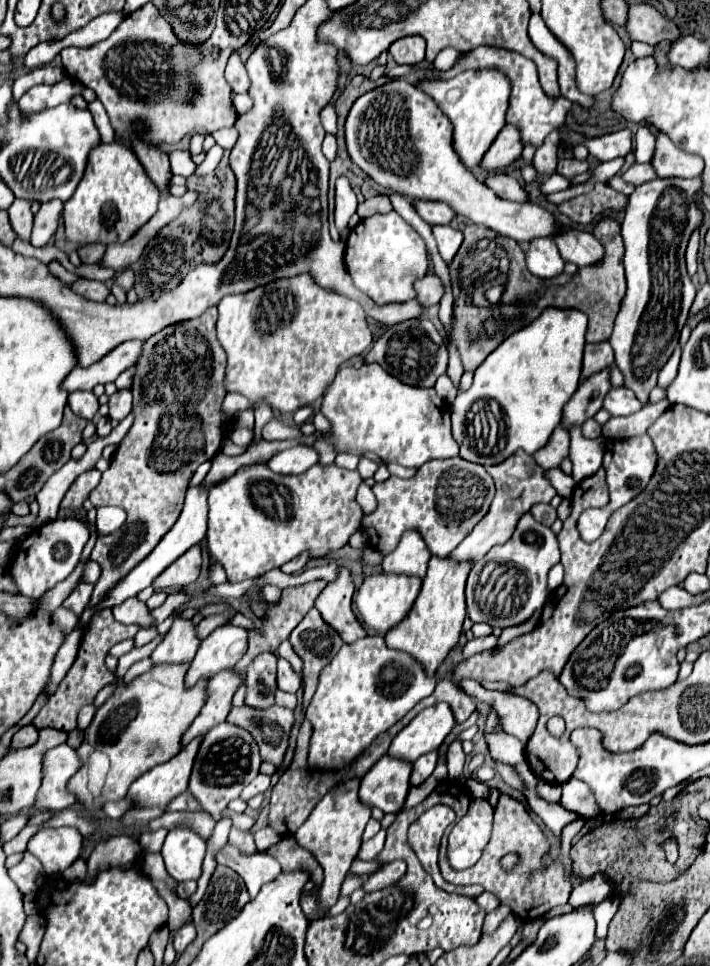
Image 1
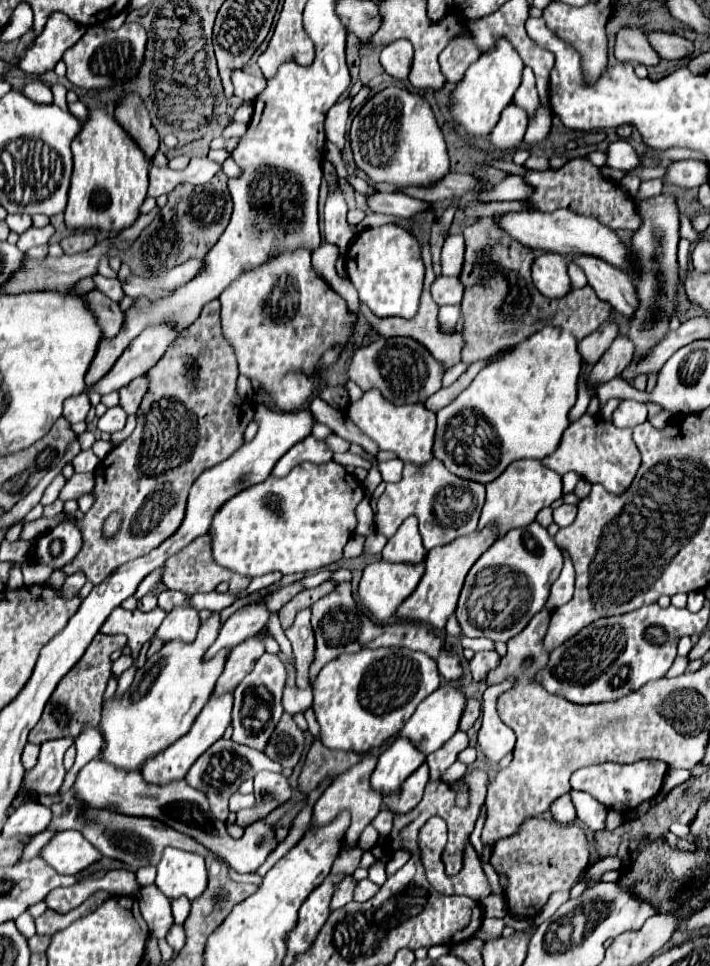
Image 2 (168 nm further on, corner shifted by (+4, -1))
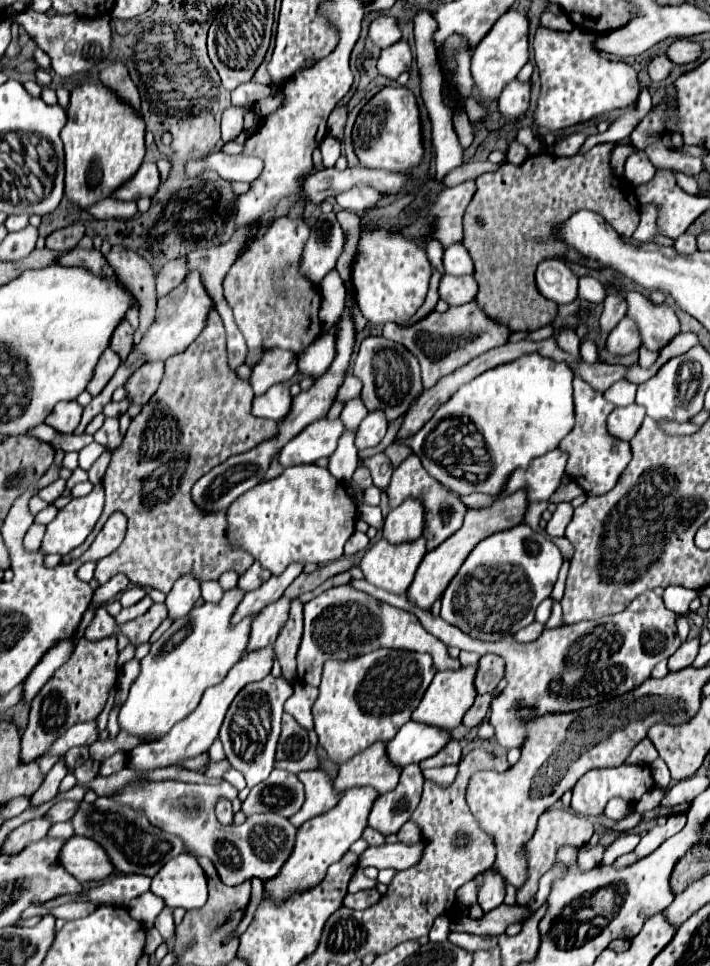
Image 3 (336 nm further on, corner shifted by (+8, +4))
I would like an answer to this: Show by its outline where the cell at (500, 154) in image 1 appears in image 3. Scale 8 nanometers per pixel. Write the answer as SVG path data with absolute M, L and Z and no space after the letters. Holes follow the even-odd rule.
M513 80L511 84L507 84L503 94L499 96L501 116L509 120L517 120L519 116L523 116L529 110L529 94L531 94L529 82L523 84L523 82Z

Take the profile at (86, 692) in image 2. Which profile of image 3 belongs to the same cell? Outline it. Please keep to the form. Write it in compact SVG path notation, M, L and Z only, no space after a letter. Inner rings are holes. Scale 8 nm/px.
M85 636L77 642L73 656L49 678L31 704L29 726L21 738L21 756L25 762L37 760L67 728L77 722L91 722L99 716L107 702L107 692L117 678L117 638L109 636L103 640L87 640Z

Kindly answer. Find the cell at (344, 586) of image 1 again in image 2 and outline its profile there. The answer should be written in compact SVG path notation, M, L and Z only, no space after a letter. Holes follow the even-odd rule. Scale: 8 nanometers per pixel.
M339 583L333 593L325 595L311 607L311 627L315 631L315 659L309 667L309 683L315 683L315 677L319 669L335 659L337 655L343 653L357 653L359 649L379 649L387 645L399 645L399 647L409 647L413 651L423 651L429 657L437 661L439 673L445 681L461 681L465 667L461 665L461 657L457 653L449 653L445 647L445 639L433 631L431 627L415 621L397 621L393 625L377 625L373 623L367 613L359 611L359 605L353 599L351 593L351 583Z

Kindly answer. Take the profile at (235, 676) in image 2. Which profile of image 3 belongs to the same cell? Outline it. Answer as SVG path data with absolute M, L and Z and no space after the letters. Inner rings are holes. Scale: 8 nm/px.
M281 596L277 602L265 606L251 624L251 634L249 634L249 644L245 648L245 654L249 654L249 650L261 650L267 646L275 644L275 638L281 630L281 626L287 620L287 612L289 612L289 602L285 596Z

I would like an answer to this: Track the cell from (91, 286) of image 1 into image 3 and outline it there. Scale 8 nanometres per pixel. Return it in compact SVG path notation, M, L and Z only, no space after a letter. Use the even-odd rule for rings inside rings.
M127 320L119 322L119 326L115 328L115 334L111 336L111 348L121 356L121 360L127 358L127 354L133 348L133 328Z

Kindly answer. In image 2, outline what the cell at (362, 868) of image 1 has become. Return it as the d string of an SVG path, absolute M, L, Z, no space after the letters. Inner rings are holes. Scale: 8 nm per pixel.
M377 861L377 863L369 869L369 879L381 887L381 885L385 883L385 879L387 879L387 875L385 875L385 863L379 863L379 861Z

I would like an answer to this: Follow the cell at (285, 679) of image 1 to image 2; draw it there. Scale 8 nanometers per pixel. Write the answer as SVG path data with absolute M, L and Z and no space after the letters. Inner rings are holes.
M285 687L283 693L283 707L289 715L305 713L313 707L313 693L311 689L297 689L297 687Z

